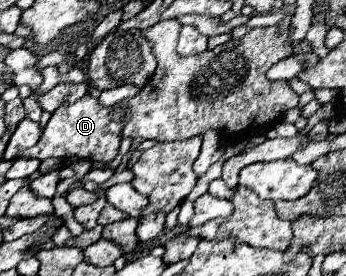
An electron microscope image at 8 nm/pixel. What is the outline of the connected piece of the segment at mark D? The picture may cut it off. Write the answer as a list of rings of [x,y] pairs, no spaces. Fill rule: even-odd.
[[[84,95],[80,101],[76,103],[68,103],[68,105],[60,105],[48,125],[44,127],[44,133],[40,137],[40,141],[30,147],[24,149],[24,153],[20,153],[20,157],[34,157],[34,159],[48,159],[48,157],[82,157],[82,159],[90,159],[90,161],[104,161],[110,163],[116,159],[118,149],[120,149],[120,141],[122,141],[122,129],[124,129],[124,115],[120,107],[104,107],[98,103],[98,99]]]

